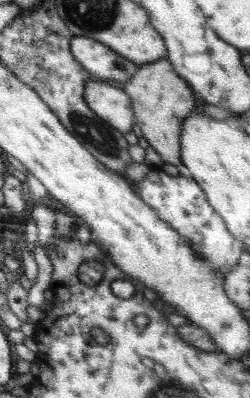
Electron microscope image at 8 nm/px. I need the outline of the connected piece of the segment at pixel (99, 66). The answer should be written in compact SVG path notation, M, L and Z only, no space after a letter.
M74 36L70 41L70 49L87 71L103 81L113 79L127 82L139 68L139 65L124 58L110 46L89 37Z

